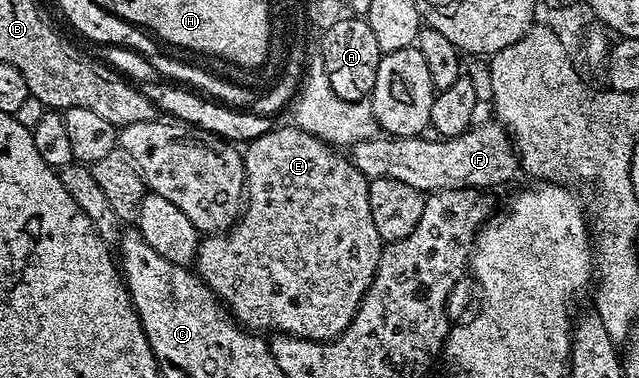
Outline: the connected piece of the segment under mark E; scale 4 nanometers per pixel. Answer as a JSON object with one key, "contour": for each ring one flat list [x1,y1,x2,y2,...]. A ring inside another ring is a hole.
{"contour":[[279,126,273,127,271,131,264,132,260,135,253,135,252,139,247,141,246,147,243,149,242,155,244,158,244,190,246,193,246,199,242,205,242,211,240,213,239,220,223,234,208,234,201,239,200,249,196,251,196,258,194,261,194,271,204,284,214,293,226,305,229,313,234,317,237,324,243,326,248,330,264,330,260,328,276,328,277,333,286,336,300,336,304,340,333,340,335,336,341,336,346,330,346,326,350,326,350,322,354,318,354,314,358,310,358,306,362,302,362,298,366,294,366,290,370,286,370,282,374,278,374,274,378,270,378,258,380,257,380,249,382,247,382,241,378,234,377,228,374,227,374,218,370,215,370,194,368,193,369,179,367,176,363,176,360,171,352,165,351,159,339,156,337,149,331,144,327,144,325,140,318,139,314,134,304,132,301,128,295,126,289,126,289,128,279,128]]}

